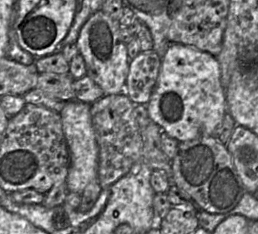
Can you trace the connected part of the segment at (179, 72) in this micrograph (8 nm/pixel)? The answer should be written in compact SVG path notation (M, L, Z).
M171 43L161 57L158 78L146 109L152 122L179 142L213 136L226 113L225 89L217 59L194 47Z

